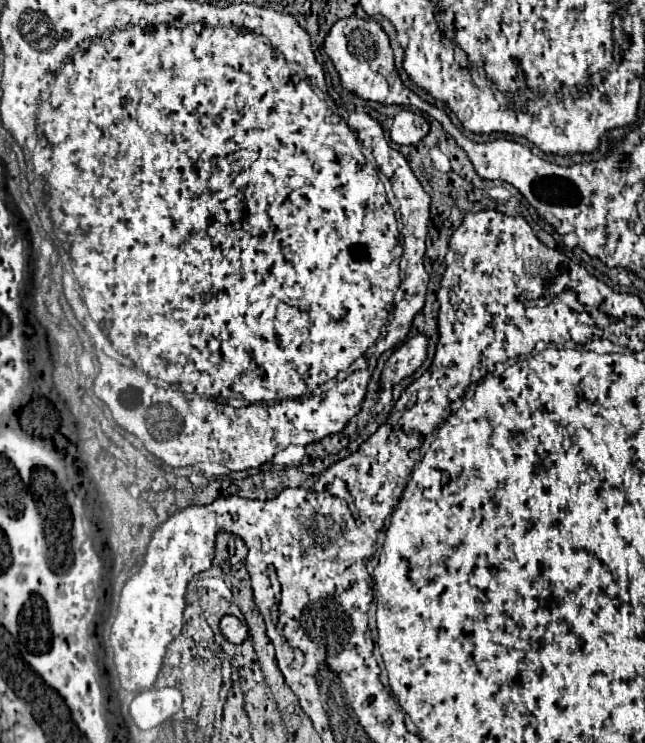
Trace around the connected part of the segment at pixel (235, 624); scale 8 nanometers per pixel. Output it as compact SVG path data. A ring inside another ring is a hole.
M224 616L220 620L220 632L232 644L242 644L248 638L248 626L236 616Z

